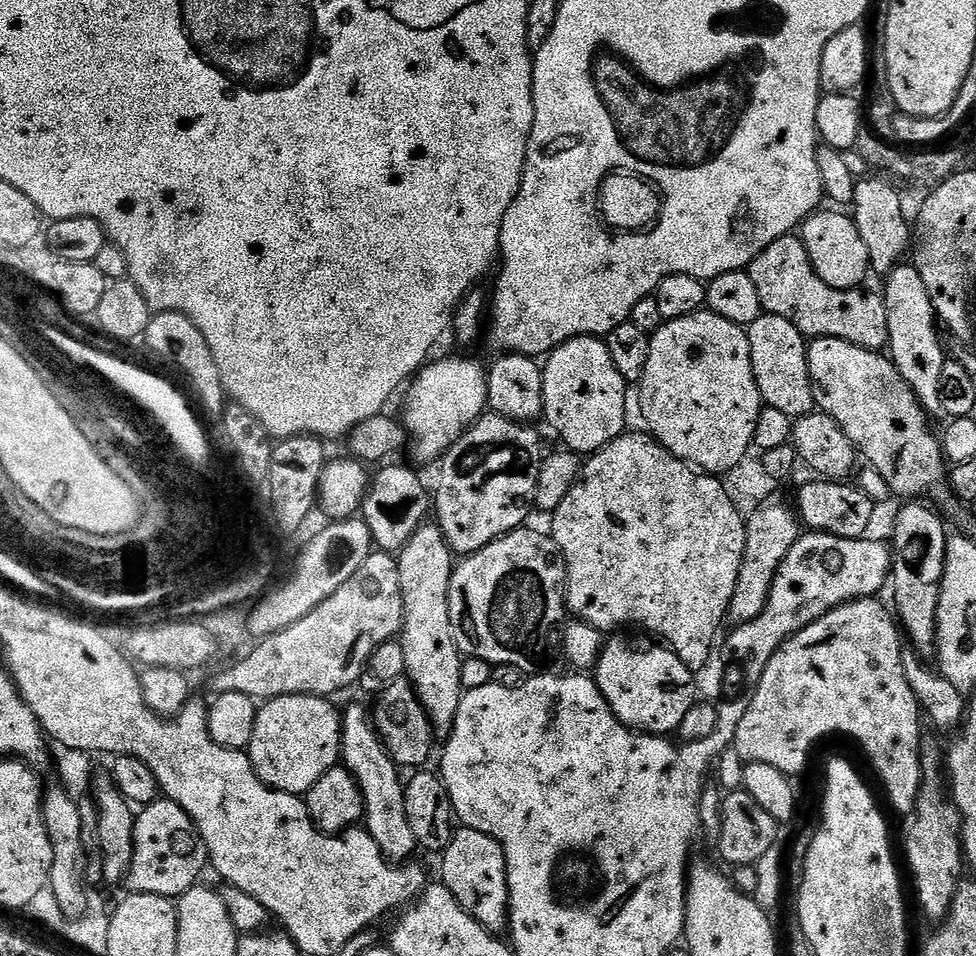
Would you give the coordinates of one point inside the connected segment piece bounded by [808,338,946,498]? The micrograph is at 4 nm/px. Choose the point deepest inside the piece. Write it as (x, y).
(859, 387)

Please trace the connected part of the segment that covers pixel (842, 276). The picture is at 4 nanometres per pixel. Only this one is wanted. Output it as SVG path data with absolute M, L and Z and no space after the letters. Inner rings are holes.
M817 210L800 225L798 235L804 241L806 254L822 282L831 288L859 288L870 276L868 251L866 242L862 242L862 234L858 234L858 226L851 215L843 216L843 211L824 212Z

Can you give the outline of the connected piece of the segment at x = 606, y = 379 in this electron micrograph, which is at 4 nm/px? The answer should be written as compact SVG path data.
M579 336L568 340L549 352L542 364L544 374L544 411L543 419L560 435L565 449L577 454L595 454L610 442L625 435L624 423L628 420L628 391L630 385L618 374L618 366L614 366L614 358L610 358L610 350L603 339L594 336Z

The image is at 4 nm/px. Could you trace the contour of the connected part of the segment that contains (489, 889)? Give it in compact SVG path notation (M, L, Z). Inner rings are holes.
M461 827L453 831L452 840L442 853L444 865L440 872L442 882L454 894L454 898L472 915L486 931L500 934L509 927L508 919L508 871L506 858L499 842L490 834L482 834L473 828Z

